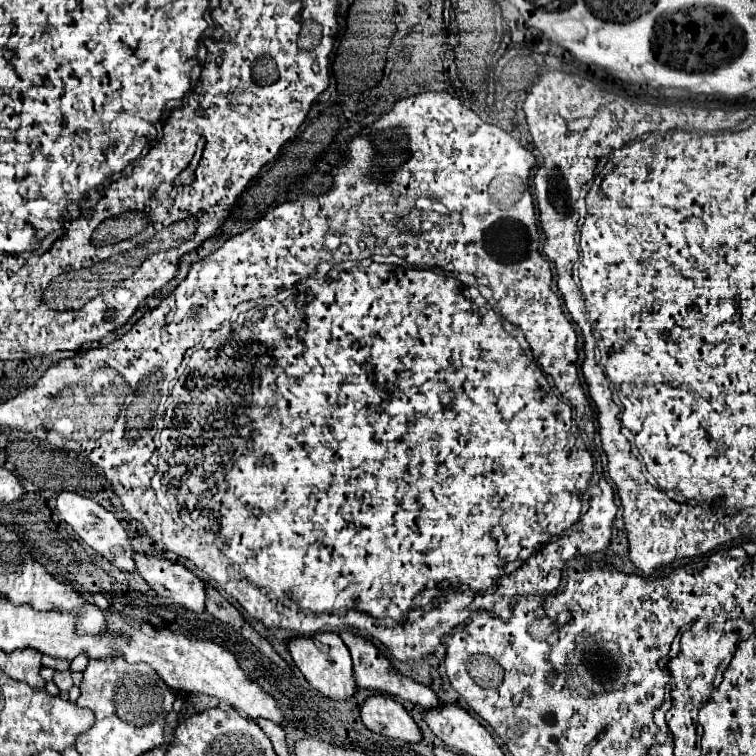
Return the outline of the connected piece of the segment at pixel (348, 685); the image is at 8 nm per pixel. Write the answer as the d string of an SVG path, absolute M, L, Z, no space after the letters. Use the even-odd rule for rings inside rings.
M318 633L316 637L296 637L288 643L290 655L294 659L294 663L298 665L298 669L304 673L304 677L308 679L308 683L318 689L324 697L336 699L336 701L350 701L354 699L354 695L358 693L358 685L354 681L354 669L352 669L352 659L350 659L350 651L346 649L346 645L340 641L338 633ZM314 641L322 641L326 645L330 645L328 653L322 653Z

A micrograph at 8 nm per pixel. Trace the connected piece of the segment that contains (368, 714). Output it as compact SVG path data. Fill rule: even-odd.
M370 697L360 709L364 725L384 737L406 743L420 743L422 731L410 713L390 697Z

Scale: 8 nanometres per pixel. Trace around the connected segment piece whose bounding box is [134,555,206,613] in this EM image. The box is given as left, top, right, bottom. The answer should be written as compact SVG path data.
M134 555L134 559L138 573L158 595L188 611L206 611L206 581L196 577L184 565L148 555Z

